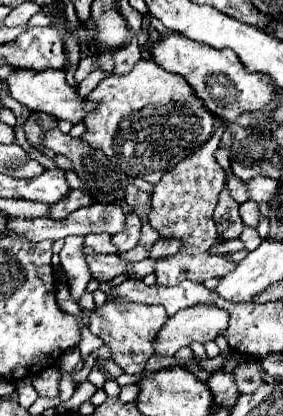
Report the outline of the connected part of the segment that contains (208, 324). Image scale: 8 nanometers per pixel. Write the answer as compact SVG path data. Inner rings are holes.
M198 304L184 308L168 318L166 328L158 332L154 340L154 356L174 356L182 346L190 342L214 340L222 328L228 326L228 314L210 304Z

